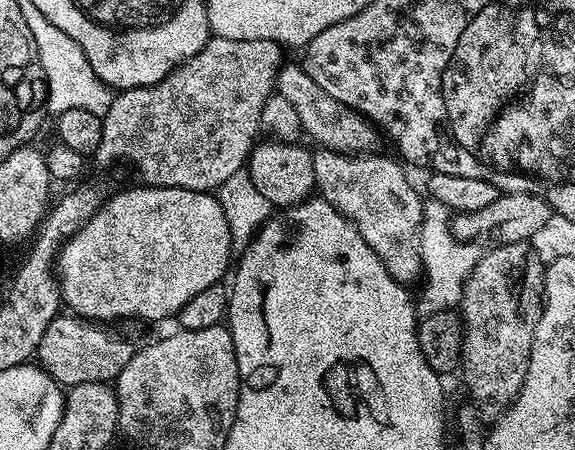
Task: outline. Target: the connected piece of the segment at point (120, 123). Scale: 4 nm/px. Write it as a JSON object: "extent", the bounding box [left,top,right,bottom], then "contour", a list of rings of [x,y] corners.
{"extent":[94,36,282,192],"contour":[[[215,36],[209,37],[208,43],[200,49],[190,60],[186,60],[182,66],[172,74],[167,74],[164,79],[153,86],[139,86],[133,90],[121,90],[113,97],[110,108],[102,116],[102,140],[98,144],[94,155],[104,166],[112,166],[115,162],[129,162],[136,166],[140,173],[139,181],[146,186],[177,186],[187,190],[203,190],[205,192],[216,192],[224,181],[228,180],[239,170],[245,169],[248,155],[252,151],[254,143],[257,141],[256,133],[262,130],[260,125],[260,113],[263,105],[274,93],[276,88],[276,71],[282,65],[282,47],[274,40],[226,40]]]}

